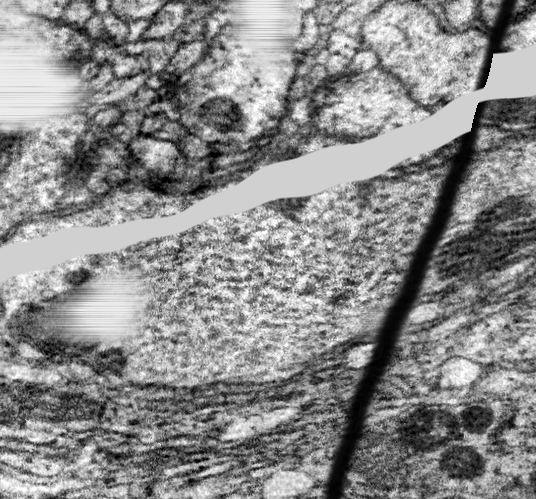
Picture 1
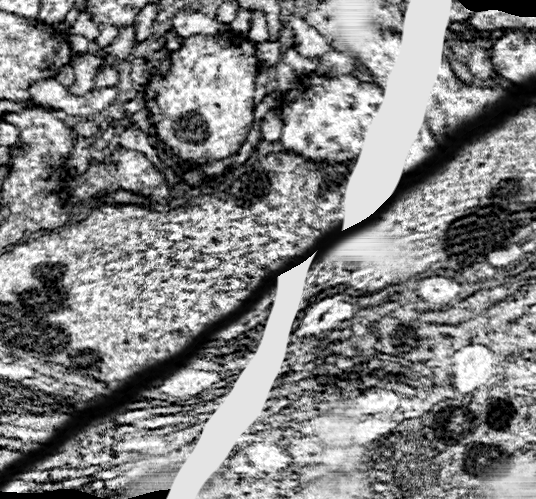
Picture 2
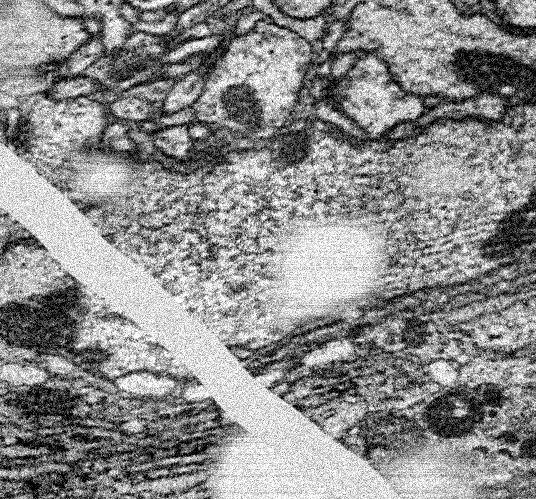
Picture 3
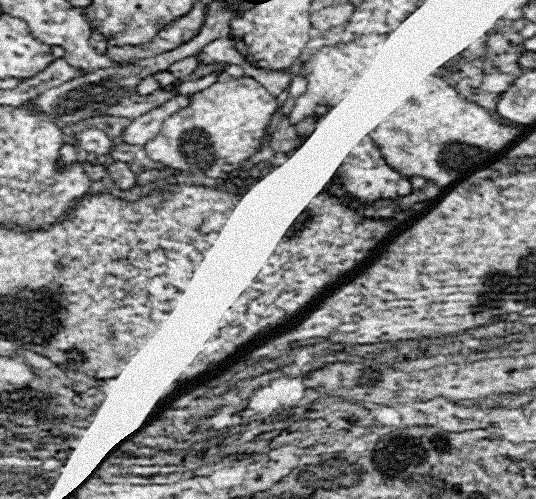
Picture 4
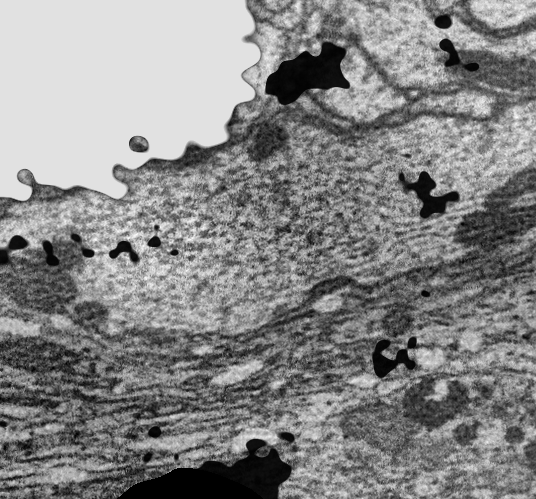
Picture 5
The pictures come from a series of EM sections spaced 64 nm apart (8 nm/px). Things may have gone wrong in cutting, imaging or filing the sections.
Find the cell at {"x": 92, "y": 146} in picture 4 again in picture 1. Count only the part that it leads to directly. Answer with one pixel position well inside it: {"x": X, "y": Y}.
{"x": 108, "y": 117}

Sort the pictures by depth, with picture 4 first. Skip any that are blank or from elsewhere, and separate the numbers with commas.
4, 3, 5, 1, 2

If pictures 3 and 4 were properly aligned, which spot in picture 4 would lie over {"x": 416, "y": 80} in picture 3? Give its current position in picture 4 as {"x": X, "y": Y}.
{"x": 408, "y": 163}

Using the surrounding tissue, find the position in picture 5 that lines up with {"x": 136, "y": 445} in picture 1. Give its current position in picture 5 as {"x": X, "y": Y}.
{"x": 110, "y": 395}

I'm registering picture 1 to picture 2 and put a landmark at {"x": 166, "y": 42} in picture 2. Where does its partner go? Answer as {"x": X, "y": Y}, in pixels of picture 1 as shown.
{"x": 196, "y": 30}

